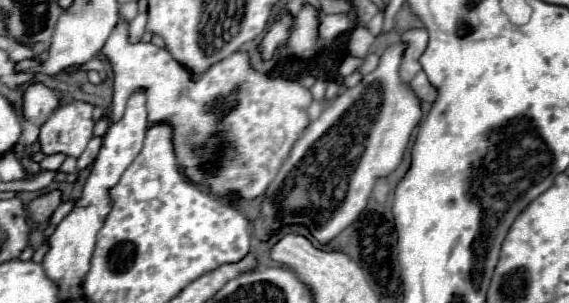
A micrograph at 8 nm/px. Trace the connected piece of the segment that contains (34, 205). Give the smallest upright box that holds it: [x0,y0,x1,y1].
[29,191,61,223]

